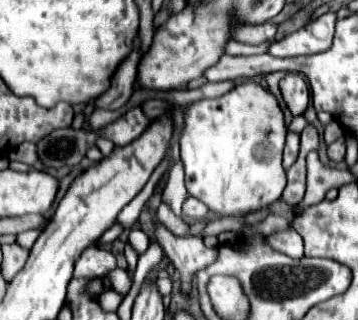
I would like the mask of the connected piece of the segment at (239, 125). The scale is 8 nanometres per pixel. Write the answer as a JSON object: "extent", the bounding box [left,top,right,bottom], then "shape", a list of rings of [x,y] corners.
{"extent":[179,81,287,215],"shape":[[[245,81],[245,83],[233,87],[229,93],[225,93],[217,99],[199,99],[199,101],[187,103],[185,105],[185,129],[183,131],[187,133],[187,137],[179,139],[179,143],[181,143],[181,161],[183,161],[183,167],[185,167],[185,185],[187,185],[187,191],[189,191],[191,197],[203,201],[209,209],[213,209],[221,215],[245,215],[245,213],[251,213],[251,211],[259,211],[259,209],[269,207],[273,201],[277,201],[281,197],[281,193],[285,189],[285,169],[281,165],[281,155],[283,155],[283,147],[285,147],[287,125],[285,125],[285,117],[283,117],[283,111],[279,107],[279,101],[261,83]]]}

